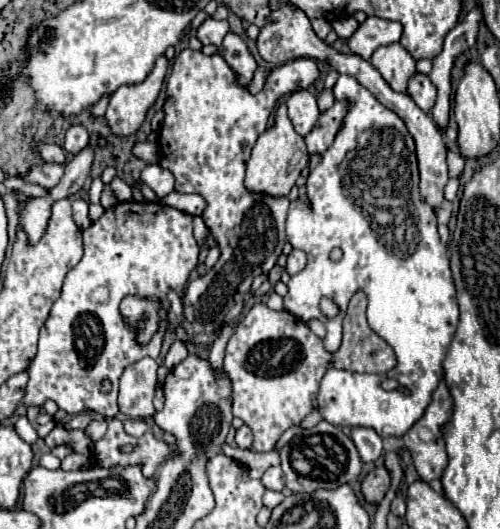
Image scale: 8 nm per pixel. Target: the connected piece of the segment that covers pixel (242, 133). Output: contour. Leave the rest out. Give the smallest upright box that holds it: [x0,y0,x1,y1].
[157,49,319,347]

